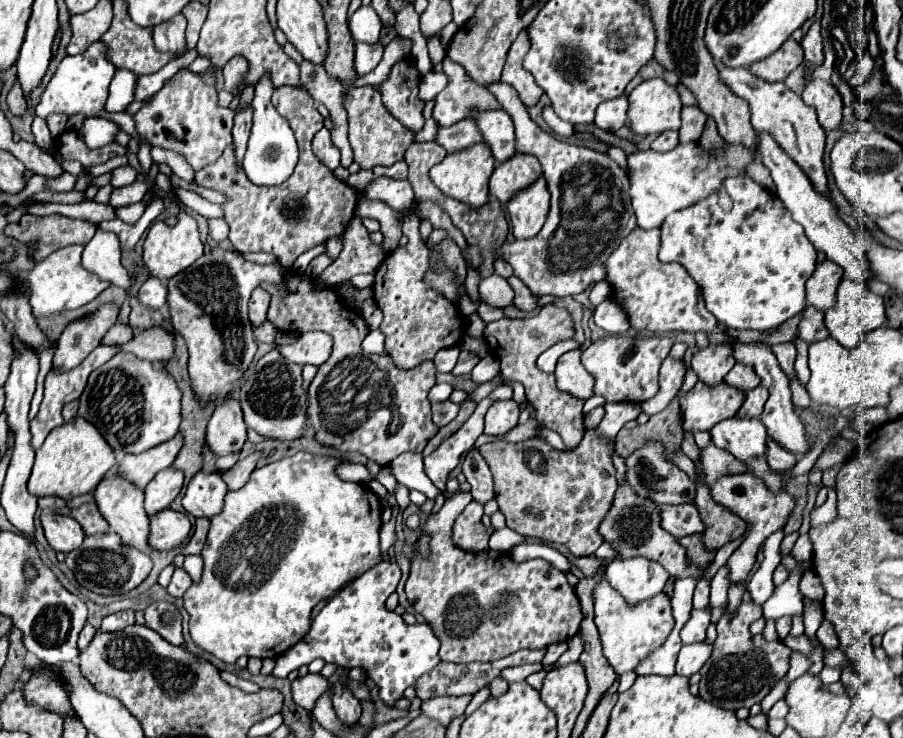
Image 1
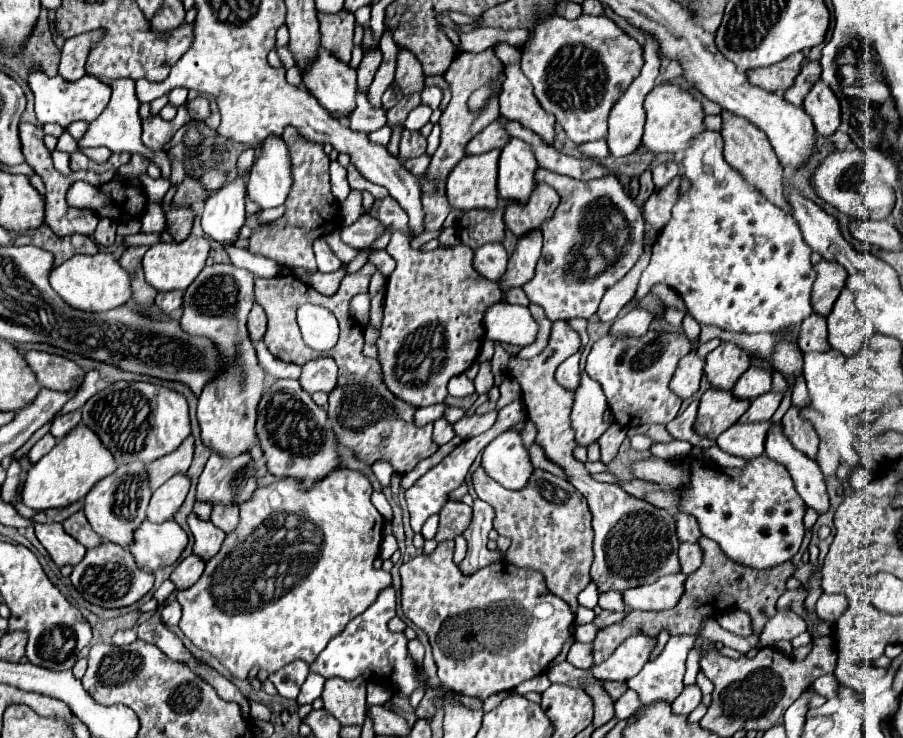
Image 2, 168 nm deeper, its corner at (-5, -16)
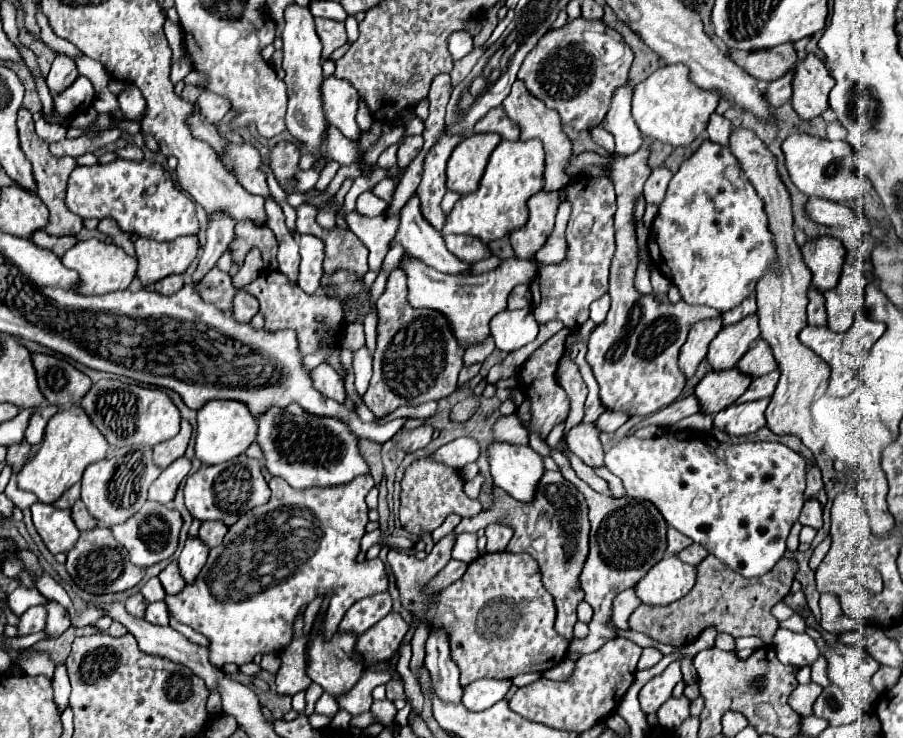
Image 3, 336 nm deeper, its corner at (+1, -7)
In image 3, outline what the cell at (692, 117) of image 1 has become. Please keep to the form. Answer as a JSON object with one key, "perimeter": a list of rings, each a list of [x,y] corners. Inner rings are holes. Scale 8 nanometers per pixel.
{"perimeter":[[[706,139],[680,165],[678,173],[668,185],[666,197],[652,223],[648,237],[648,253],[654,267],[678,287],[682,299],[690,305],[708,305],[718,309],[720,313],[726,313],[742,305],[742,301],[750,295],[754,295],[756,283],[766,273],[770,273],[768,267],[778,261],[776,243],[768,227],[764,201],[750,185],[738,159],[730,153],[728,147]]]}

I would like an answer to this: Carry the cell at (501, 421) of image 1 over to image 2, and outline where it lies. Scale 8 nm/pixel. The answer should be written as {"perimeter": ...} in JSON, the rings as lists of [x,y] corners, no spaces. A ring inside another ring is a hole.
{"perimeter":[[[512,430],[500,434],[484,448],[482,468],[492,480],[508,490],[524,488],[534,472],[530,454],[522,444],[520,434]]]}

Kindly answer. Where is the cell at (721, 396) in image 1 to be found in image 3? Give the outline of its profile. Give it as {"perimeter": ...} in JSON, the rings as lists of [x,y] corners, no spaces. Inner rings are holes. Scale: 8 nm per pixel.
{"perimeter":[[[736,369],[726,371],[710,371],[696,385],[696,399],[700,403],[700,411],[706,415],[716,415],[718,411],[732,405],[750,385],[750,377],[742,375]]]}

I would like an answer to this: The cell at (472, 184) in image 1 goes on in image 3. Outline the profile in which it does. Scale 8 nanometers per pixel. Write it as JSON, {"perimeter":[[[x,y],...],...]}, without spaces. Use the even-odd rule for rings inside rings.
{"perimeter":[[[480,133],[466,137],[448,159],[446,187],[460,195],[476,191],[484,175],[484,167],[488,165],[488,157],[498,143],[500,137],[496,133]]]}

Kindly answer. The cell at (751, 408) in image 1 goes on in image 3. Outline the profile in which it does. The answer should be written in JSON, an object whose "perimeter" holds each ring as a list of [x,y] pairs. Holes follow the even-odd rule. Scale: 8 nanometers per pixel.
{"perimeter":[[[772,371],[770,375],[752,379],[750,387],[740,395],[740,399],[736,403],[748,403],[748,401],[758,401],[758,399],[764,399],[764,397],[770,397],[776,389],[778,377],[780,377],[780,371]]]}

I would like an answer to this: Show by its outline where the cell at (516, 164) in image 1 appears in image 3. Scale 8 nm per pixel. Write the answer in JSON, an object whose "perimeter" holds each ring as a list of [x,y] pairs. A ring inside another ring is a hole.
{"perimeter":[[[538,191],[528,199],[528,221],[526,225],[510,233],[510,243],[516,257],[530,259],[548,239],[554,229],[556,211],[560,205],[560,191]]]}

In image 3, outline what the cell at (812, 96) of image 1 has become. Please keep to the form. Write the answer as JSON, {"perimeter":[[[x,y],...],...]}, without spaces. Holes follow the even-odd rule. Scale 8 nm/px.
{"perimeter":[[[810,53],[802,63],[798,63],[792,87],[794,111],[802,119],[816,119],[828,109],[828,93],[834,87],[834,79],[830,77],[824,63]]]}

